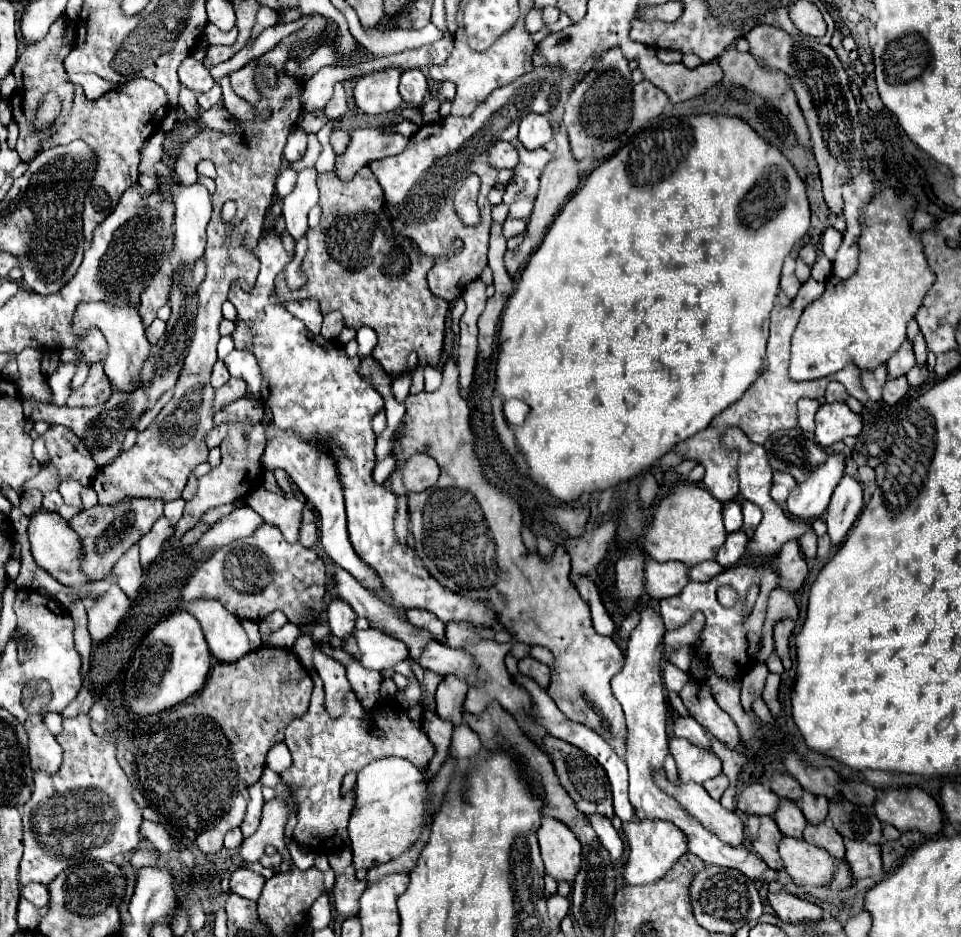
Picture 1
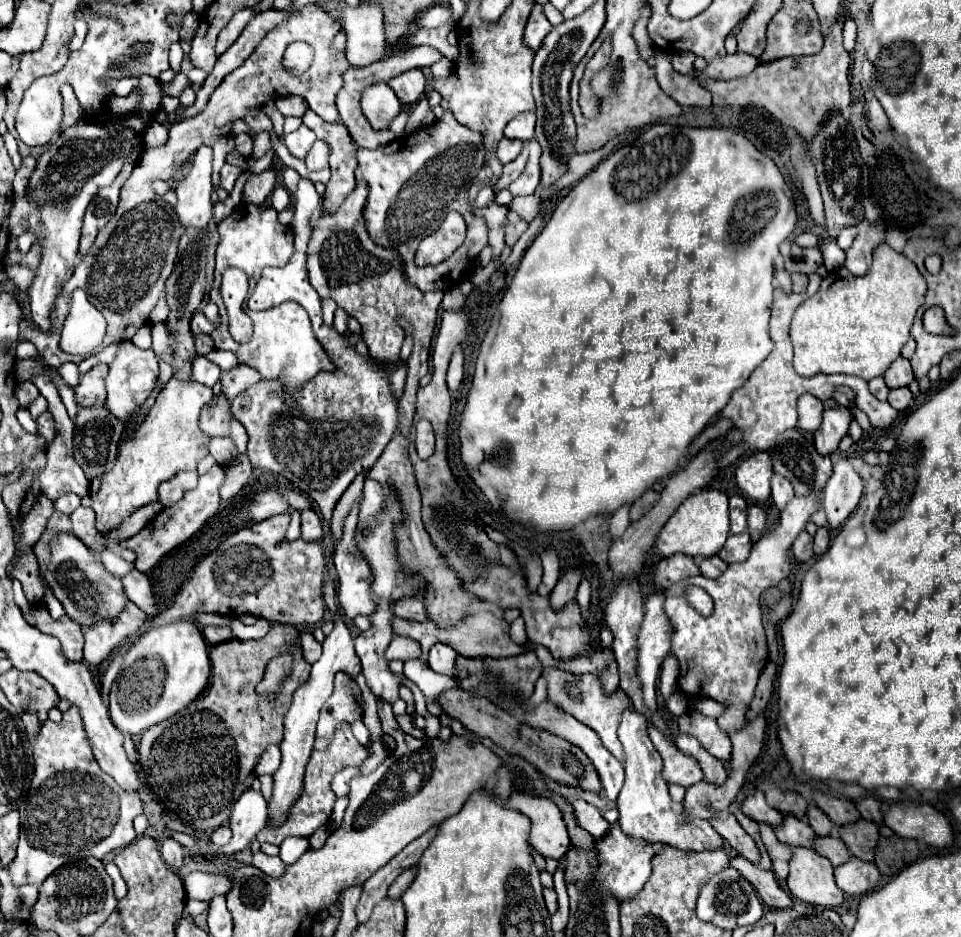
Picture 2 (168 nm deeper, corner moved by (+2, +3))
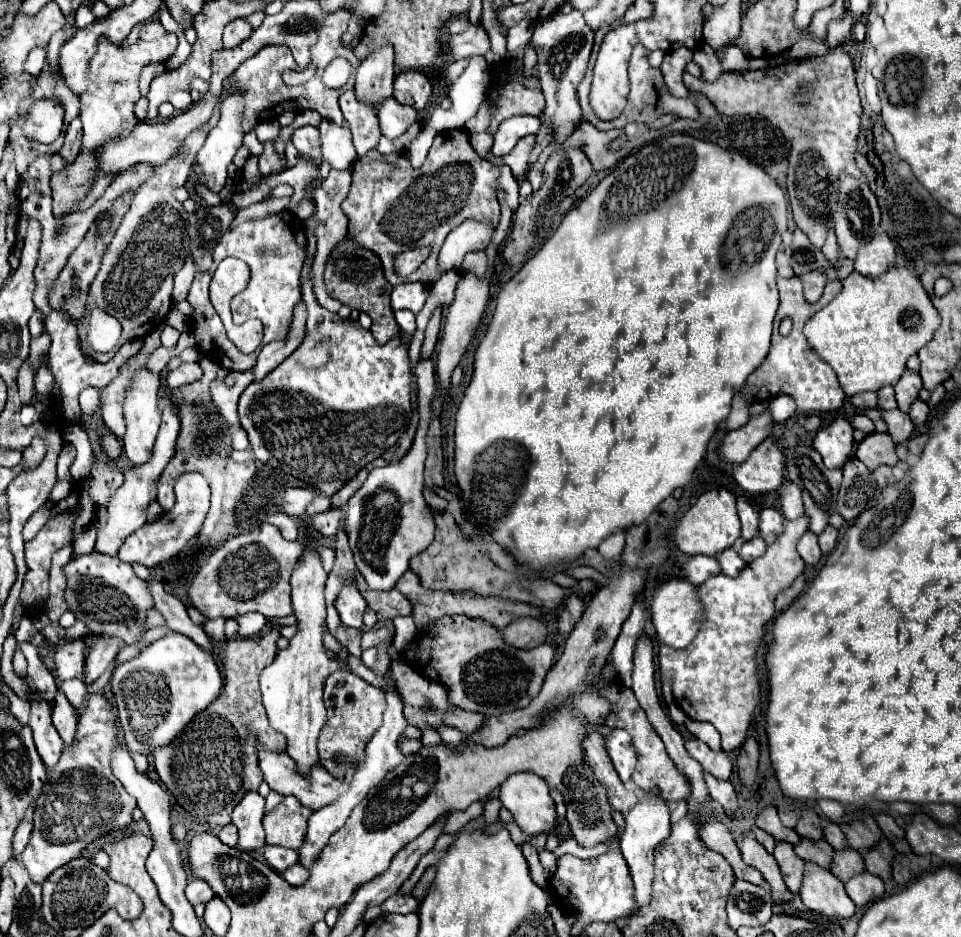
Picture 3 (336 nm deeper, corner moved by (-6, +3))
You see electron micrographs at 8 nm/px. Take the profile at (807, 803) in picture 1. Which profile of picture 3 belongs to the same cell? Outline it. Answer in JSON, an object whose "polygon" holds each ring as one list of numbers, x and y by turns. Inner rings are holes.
{"polygon":[[826,823,826,827,824,827,824,839,834,847,834,851,840,851,840,849,848,847,846,837,844,837,844,833,840,831,840,827,836,823]]}

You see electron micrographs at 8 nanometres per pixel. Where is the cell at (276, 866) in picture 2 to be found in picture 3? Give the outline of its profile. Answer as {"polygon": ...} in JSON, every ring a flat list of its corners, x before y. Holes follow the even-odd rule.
{"polygon":[[296,863,296,865,288,867,286,871,282,871,282,877,284,877,290,885,302,885,302,883,306,883,306,879,308,879,308,869,302,867,300,863]]}

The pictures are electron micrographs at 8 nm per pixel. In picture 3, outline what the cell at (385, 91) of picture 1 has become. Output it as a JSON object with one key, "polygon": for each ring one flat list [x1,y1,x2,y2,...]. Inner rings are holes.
{"polygon":[[390,97,378,107,378,121,382,135,388,139,396,139,404,135,408,127,418,121,418,113,412,107,404,107,396,103,394,97]]}

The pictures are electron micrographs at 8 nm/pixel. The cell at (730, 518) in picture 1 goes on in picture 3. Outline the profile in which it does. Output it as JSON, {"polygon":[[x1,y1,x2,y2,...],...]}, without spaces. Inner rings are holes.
{"polygon":[[738,497,738,515,742,521,742,539,754,539,758,535,758,511,744,497]]}

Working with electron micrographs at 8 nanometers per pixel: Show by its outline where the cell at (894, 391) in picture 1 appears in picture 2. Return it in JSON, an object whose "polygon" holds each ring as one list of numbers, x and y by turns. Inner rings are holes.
{"polygon":[[898,387,898,389,890,389,888,393,888,403,898,409,898,411,904,411,910,403,912,403,912,393,908,387]]}

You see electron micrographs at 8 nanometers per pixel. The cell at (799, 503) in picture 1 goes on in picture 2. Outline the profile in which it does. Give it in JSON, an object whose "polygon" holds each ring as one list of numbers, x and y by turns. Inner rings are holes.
{"polygon":[[814,491,806,497,794,497,780,515,780,523,766,537,752,545,750,557,740,563,732,563,720,577,708,579,702,575,688,577,666,589,666,615,672,623,672,653,680,661,678,685,686,693,700,693,718,703,728,703,730,709,718,717,718,725,724,731,740,729,744,723,746,707,750,705,756,689,758,675,768,663,768,645,762,627,760,595,762,591,778,585,790,575,790,545,798,533,806,527,810,515,820,509,822,491],[698,585,714,599,714,613,710,617,698,615,682,597,684,587]]}

